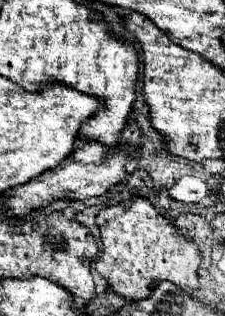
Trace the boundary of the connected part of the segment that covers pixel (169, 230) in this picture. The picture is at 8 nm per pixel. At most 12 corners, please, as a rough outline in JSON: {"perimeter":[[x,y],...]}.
{"perimeter":[[134,198],[100,210],[96,270],[144,300],[198,288],[200,250]]}

